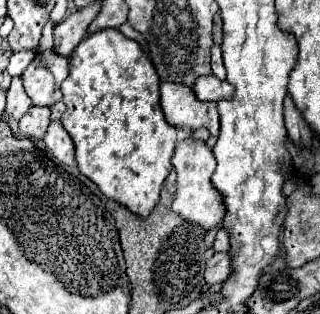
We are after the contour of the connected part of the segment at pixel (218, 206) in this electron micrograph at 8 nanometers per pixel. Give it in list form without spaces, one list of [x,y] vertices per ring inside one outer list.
[[[188,135],[184,141],[176,145],[172,165],[176,169],[176,179],[178,179],[172,211],[178,213],[182,219],[188,219],[190,223],[204,227],[206,231],[216,227],[224,219],[224,203],[220,203],[220,195],[216,195],[216,187],[212,187],[210,181],[216,167],[212,149],[204,141],[196,141],[192,135]]]

